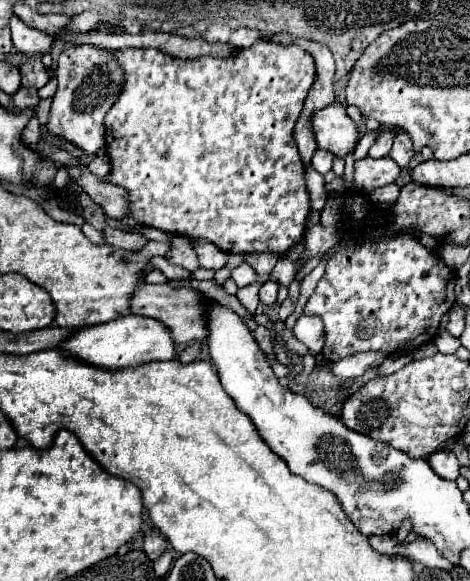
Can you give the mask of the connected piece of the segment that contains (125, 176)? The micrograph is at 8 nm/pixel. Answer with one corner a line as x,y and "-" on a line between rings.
260,40
250,48
242,48
234,52
230,58
212,58
212,56
202,56
202,58
192,58
192,60
182,60
174,58
168,54
162,54
156,48
126,48
118,50
116,54
118,64
124,70
124,90
120,98
116,100
114,108
106,114
106,150
110,156
112,172
110,172
110,182
122,186
128,190
128,200
130,200
130,218
122,220
124,224
132,226
134,222
140,222
144,226
160,228
170,234
184,234
190,238
204,238
216,244
222,252
228,254
246,254
246,252
274,252
278,256
284,256
292,244
296,244
302,234
304,234
304,224
310,212
310,202
308,202
308,192
304,184
304,164
298,156
292,130
294,122
298,120
302,112
304,98
314,82
316,76
316,66
314,58
302,50
300,46
278,46
274,42

